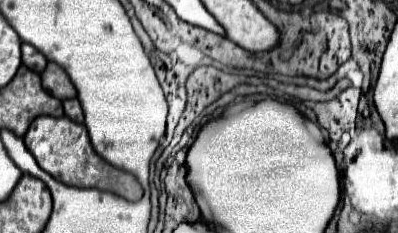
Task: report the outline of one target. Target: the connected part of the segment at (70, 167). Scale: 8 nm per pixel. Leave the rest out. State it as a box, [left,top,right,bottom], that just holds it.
[23,115,143,201]

